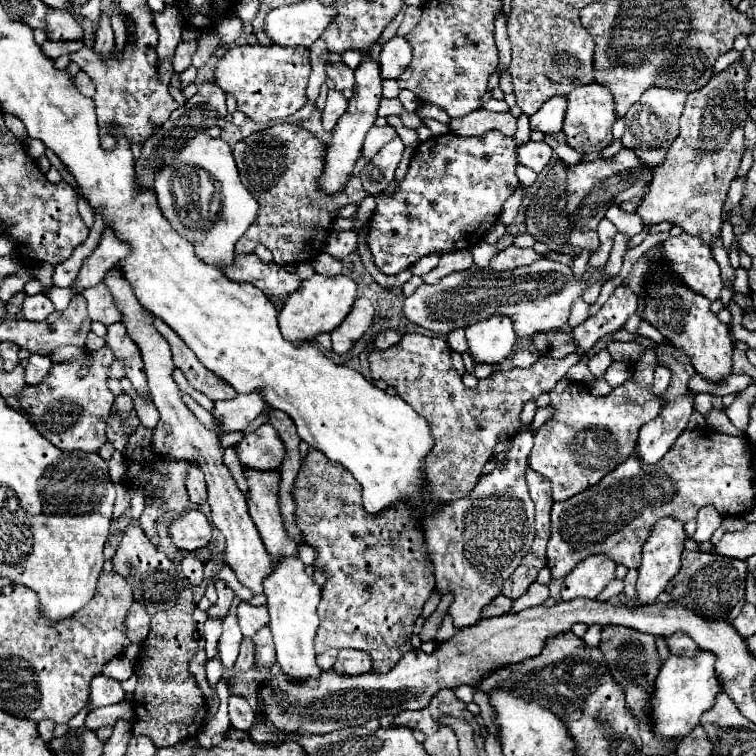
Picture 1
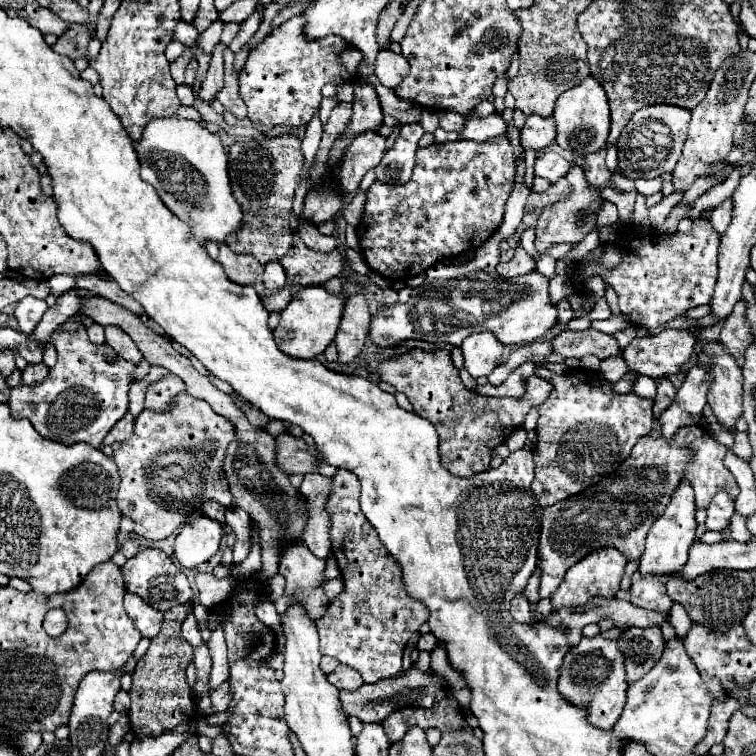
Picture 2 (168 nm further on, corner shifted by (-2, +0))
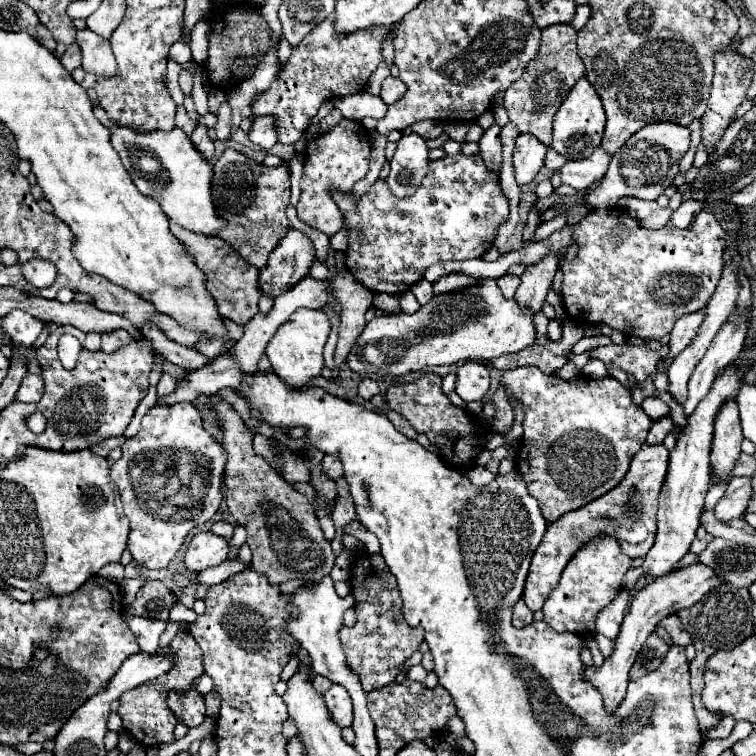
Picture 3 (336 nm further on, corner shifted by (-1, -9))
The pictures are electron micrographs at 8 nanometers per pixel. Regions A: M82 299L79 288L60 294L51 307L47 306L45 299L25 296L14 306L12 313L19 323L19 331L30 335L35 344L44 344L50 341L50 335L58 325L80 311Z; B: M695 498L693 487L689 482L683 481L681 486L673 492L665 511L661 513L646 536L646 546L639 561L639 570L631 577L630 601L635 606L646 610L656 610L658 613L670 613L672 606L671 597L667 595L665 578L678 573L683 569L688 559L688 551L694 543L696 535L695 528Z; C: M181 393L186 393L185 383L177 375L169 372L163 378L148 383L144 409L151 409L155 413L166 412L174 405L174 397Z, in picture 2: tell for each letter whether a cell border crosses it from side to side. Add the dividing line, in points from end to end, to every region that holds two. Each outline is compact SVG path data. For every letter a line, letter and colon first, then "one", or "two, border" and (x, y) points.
A: two, border (49, 307), (38, 321), (30, 334)
B: two, border (638, 573), (657, 575), (663, 578)
C: one

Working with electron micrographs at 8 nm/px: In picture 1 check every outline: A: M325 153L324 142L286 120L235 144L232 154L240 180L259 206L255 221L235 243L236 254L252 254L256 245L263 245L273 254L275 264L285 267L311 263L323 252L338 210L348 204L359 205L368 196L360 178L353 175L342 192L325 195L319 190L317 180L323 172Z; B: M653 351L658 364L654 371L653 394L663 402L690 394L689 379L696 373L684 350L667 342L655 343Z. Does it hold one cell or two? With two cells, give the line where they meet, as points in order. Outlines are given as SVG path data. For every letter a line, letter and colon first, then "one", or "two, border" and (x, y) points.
A: one
B: two, border (658, 365), (664, 365), (670, 371), (670, 379), (663, 399)

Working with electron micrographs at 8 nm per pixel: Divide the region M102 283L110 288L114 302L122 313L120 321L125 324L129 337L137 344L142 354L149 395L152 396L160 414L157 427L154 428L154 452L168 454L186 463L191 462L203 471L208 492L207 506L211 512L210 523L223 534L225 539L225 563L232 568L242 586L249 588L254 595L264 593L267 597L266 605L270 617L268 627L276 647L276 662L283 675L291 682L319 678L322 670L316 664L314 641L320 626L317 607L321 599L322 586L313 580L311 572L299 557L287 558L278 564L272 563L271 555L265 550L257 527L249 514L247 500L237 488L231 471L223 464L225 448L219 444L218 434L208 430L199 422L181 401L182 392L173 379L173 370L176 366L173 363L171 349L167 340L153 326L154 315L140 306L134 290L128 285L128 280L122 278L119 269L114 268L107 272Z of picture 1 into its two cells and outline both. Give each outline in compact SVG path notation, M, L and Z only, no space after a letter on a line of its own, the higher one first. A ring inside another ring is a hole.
M114 268L106 273L102 283L110 288L114 302L122 313L120 321L125 324L129 337L137 344L142 354L149 395L152 396L160 414L157 427L154 428L154 452L168 454L186 463L191 462L203 471L208 492L207 506L211 512L210 523L223 534L225 539L225 563L232 568L242 586L249 588L254 595L264 593L265 578L273 571L271 555L265 550L257 527L251 519L246 498L237 488L231 471L223 464L225 448L219 444L218 434L208 430L203 423L199 422L193 412L181 401L182 392L173 379L173 370L176 366L173 363L170 346L153 326L154 315L138 303L139 300L135 297L134 290L128 285L128 280L122 278L119 269Z
M299 557L287 558L273 564L273 571L265 578L264 595L267 597L270 623L268 627L273 635L276 647L276 662L283 675L291 682L304 682L317 679L322 673L316 664L316 648L314 641L320 619L317 615L322 593L322 586L317 584L311 572Z

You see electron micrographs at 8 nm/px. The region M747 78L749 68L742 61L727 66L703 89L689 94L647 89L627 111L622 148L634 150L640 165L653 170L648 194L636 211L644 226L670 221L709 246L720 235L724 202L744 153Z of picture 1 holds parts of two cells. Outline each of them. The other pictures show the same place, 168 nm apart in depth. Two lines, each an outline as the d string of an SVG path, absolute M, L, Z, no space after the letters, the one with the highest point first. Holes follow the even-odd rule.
M742 61L715 74L703 89L689 93L679 136L663 165L653 170L648 194L636 211L644 226L670 221L709 246L720 235L724 202L744 153L747 78L749 68Z
M650 88L641 96L631 109L627 111L624 134L621 137L622 148L634 150L640 165L648 169L658 169L666 160L667 151L674 144L680 132L682 118L688 93L663 88Z

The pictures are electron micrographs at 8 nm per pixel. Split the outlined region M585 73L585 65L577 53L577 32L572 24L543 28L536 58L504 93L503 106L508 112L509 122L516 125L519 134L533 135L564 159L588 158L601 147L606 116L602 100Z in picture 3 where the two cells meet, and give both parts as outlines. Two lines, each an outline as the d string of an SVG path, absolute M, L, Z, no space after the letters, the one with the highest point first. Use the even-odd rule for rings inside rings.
M557 24L543 28L541 34L540 50L536 58L532 59L525 69L525 73L506 88L503 106L508 112L509 122L514 123L519 134L533 135L537 141L551 147L553 138L553 120L563 101L574 87L576 81L585 76L585 65L577 53L577 32L572 24Z
M585 76L581 77L576 81L554 117L552 149L567 160L577 161L588 158L596 148L601 147L605 120L604 106L600 96L588 79Z

